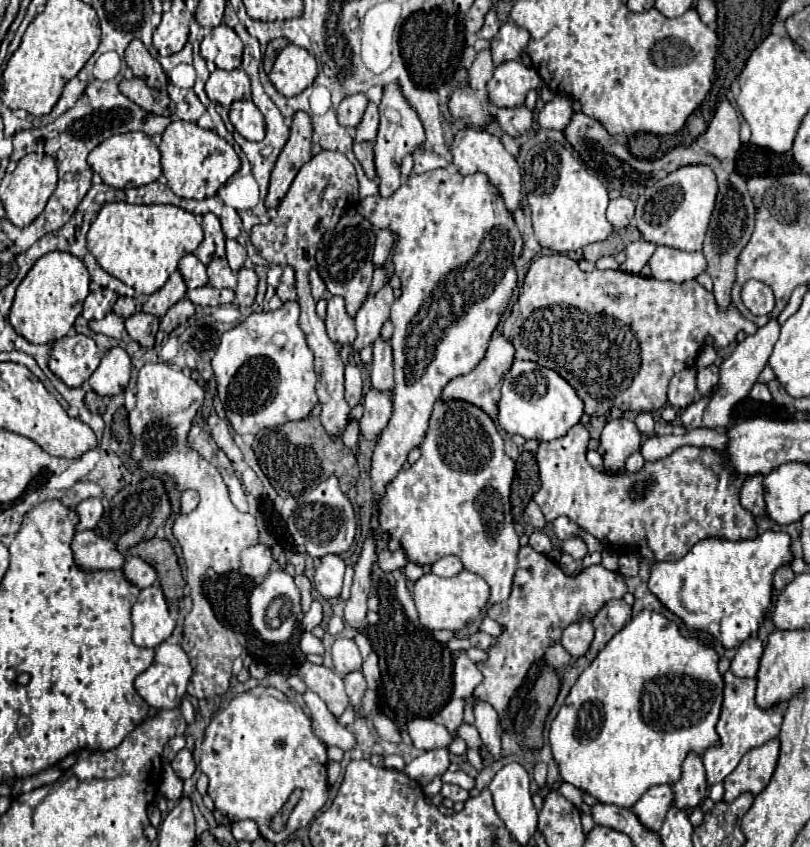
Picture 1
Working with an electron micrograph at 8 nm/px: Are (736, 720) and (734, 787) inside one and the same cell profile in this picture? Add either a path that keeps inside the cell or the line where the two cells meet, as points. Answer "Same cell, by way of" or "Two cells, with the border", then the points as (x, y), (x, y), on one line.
Two cells, with the border (723, 783), (724, 779), (736, 769), (742, 757), (750, 749), (759, 747), (766, 743), (766, 741), (770, 741), (770, 739), (779, 738)

